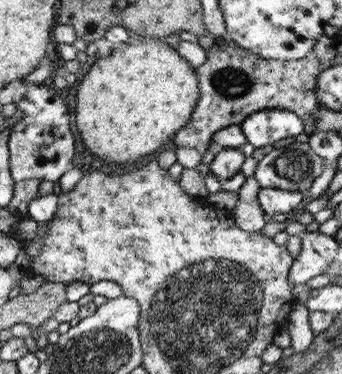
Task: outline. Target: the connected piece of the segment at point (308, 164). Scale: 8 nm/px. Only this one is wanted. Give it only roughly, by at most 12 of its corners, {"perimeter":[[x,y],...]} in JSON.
{"perimeter":[[291,139],[266,154],[261,188],[306,192],[324,169],[308,143]]}

